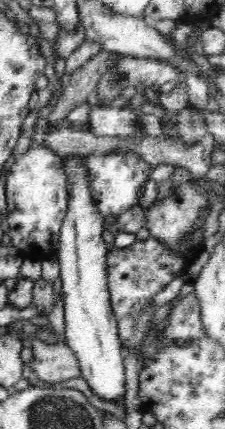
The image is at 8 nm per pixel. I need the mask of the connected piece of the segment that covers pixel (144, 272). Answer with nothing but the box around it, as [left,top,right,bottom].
[106,237,191,368]

